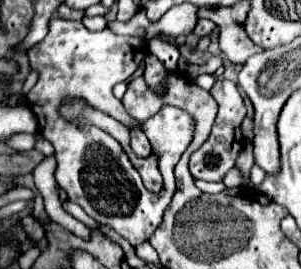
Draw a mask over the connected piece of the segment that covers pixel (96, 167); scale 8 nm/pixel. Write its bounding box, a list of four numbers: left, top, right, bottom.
[26,16,194,246]

